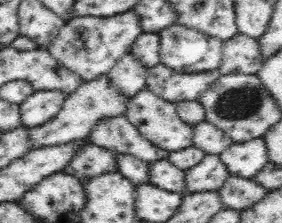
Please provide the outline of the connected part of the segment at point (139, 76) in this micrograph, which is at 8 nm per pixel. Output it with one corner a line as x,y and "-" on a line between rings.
130,51
116,62
107,73
110,86
114,86
120,94
130,99
146,88
147,69
140,60
134,58

